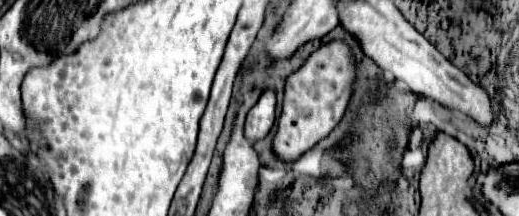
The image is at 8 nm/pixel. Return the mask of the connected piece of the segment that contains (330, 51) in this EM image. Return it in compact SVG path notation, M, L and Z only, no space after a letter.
M331 42L315 50L307 62L287 78L283 114L279 118L279 130L273 140L273 150L283 160L295 160L321 138L325 138L341 120L351 96L351 82L355 78L355 66L349 48L343 42Z

